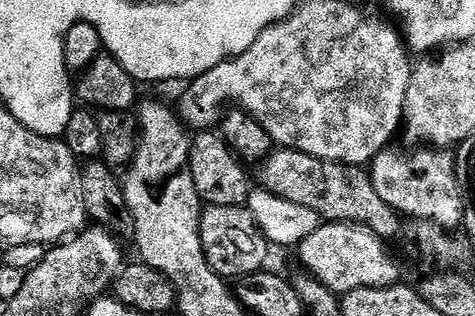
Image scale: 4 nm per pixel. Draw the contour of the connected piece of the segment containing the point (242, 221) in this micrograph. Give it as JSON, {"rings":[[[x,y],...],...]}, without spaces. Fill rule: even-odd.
{"rings":[[[206,206],[200,220],[200,240],[204,248],[204,256],[215,272],[227,280],[237,280],[255,274],[267,265],[266,257],[272,253],[272,247],[260,232],[252,212],[246,206]]]}

